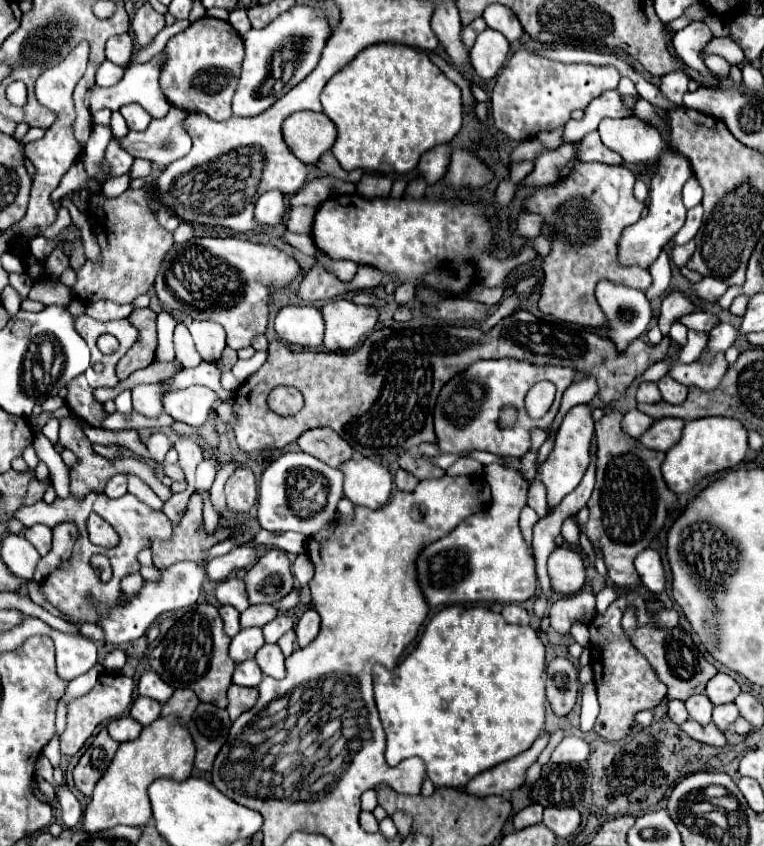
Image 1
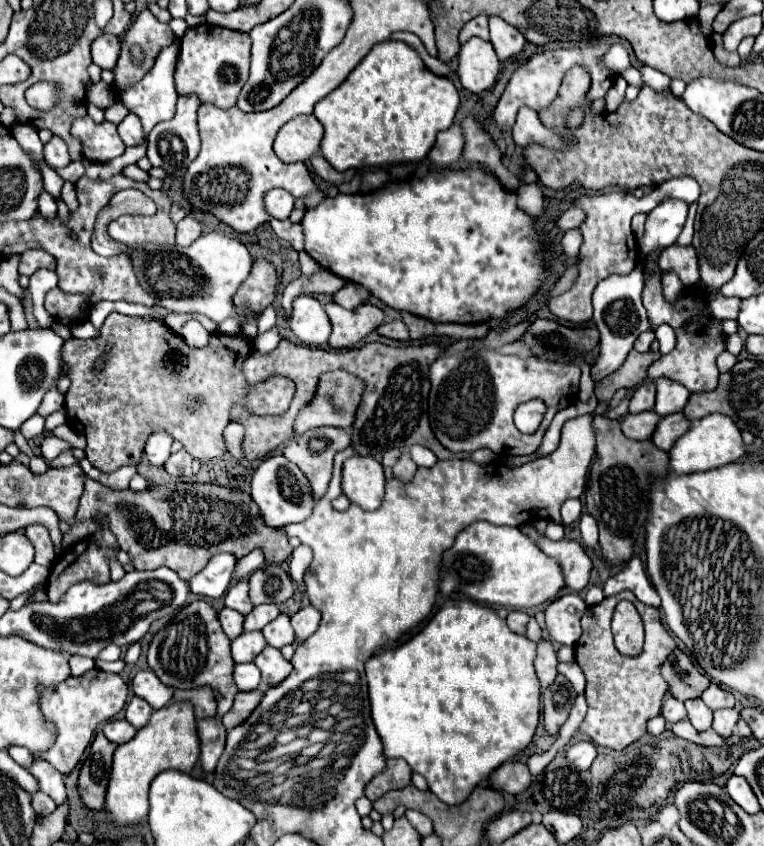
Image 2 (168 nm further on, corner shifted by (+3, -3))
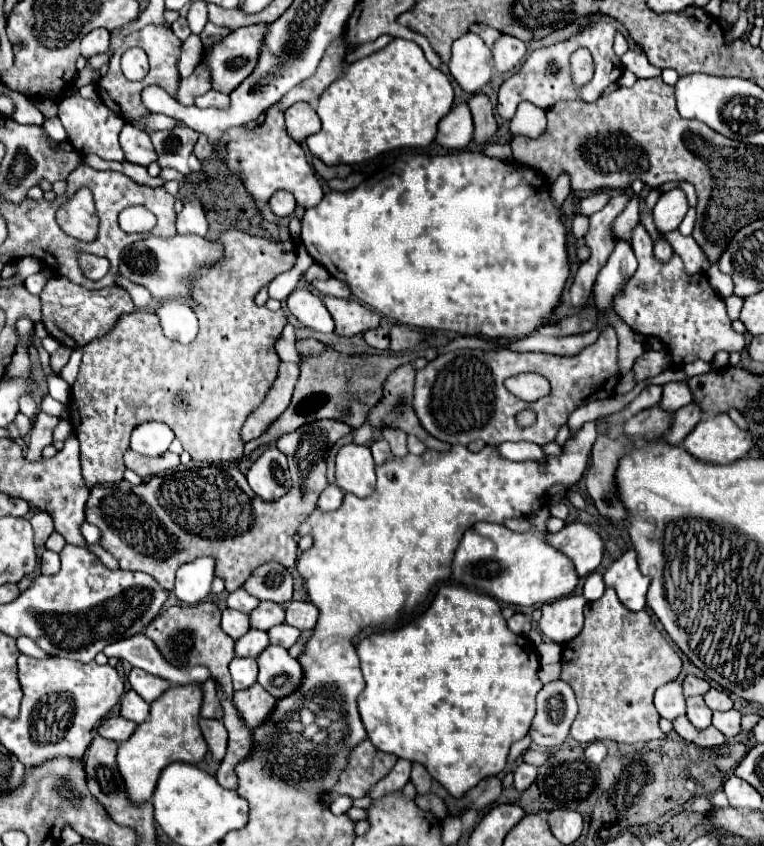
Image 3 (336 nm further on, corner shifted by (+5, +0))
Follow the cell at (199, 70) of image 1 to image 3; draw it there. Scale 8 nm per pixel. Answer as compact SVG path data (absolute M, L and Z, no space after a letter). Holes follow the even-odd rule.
M267 23L239 27L211 49L205 63L211 69L213 89L231 93L253 73L259 61L259 49L267 35L267 27Z

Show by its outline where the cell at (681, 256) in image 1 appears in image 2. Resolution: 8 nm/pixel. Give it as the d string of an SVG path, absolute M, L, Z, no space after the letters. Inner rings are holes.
M669 246L661 250L659 256L659 268L663 272L675 272L679 280L685 286L691 286L699 280L699 268L697 268L697 254L691 246Z

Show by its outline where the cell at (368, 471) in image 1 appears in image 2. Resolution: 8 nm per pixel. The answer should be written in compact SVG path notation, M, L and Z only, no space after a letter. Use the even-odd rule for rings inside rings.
M351 456L343 464L343 494L363 510L377 510L385 494L385 472L373 456Z

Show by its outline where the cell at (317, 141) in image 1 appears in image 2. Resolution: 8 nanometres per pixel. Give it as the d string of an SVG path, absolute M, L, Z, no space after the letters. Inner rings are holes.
M297 116L289 120L275 138L275 154L283 162L307 162L319 152L323 124L315 116Z

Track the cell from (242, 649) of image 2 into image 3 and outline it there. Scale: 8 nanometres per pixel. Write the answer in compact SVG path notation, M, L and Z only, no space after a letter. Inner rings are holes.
M249 629L247 635L235 641L235 655L237 657L259 657L259 653L267 647L269 647L267 633L259 629Z

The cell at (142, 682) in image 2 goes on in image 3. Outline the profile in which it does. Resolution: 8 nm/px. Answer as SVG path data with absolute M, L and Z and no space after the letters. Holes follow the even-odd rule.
M131 669L129 683L131 683L131 689L137 691L147 703L155 701L163 691L169 689L169 681L159 679L159 677L155 677L143 669Z

